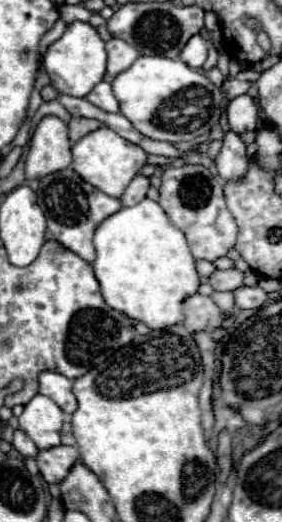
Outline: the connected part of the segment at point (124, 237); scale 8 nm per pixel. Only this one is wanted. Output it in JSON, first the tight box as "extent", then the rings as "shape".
{"extent":[92,199,200,329],"shape":[[[142,199],[142,203],[136,203],[134,207],[122,207],[114,215],[106,217],[94,231],[94,247],[96,259],[92,261],[92,269],[102,287],[102,297],[112,309],[126,313],[134,321],[146,323],[150,329],[166,329],[184,321],[182,303],[188,295],[198,291],[200,277],[194,267],[194,257],[186,237],[168,221],[168,215],[156,201]]]}

